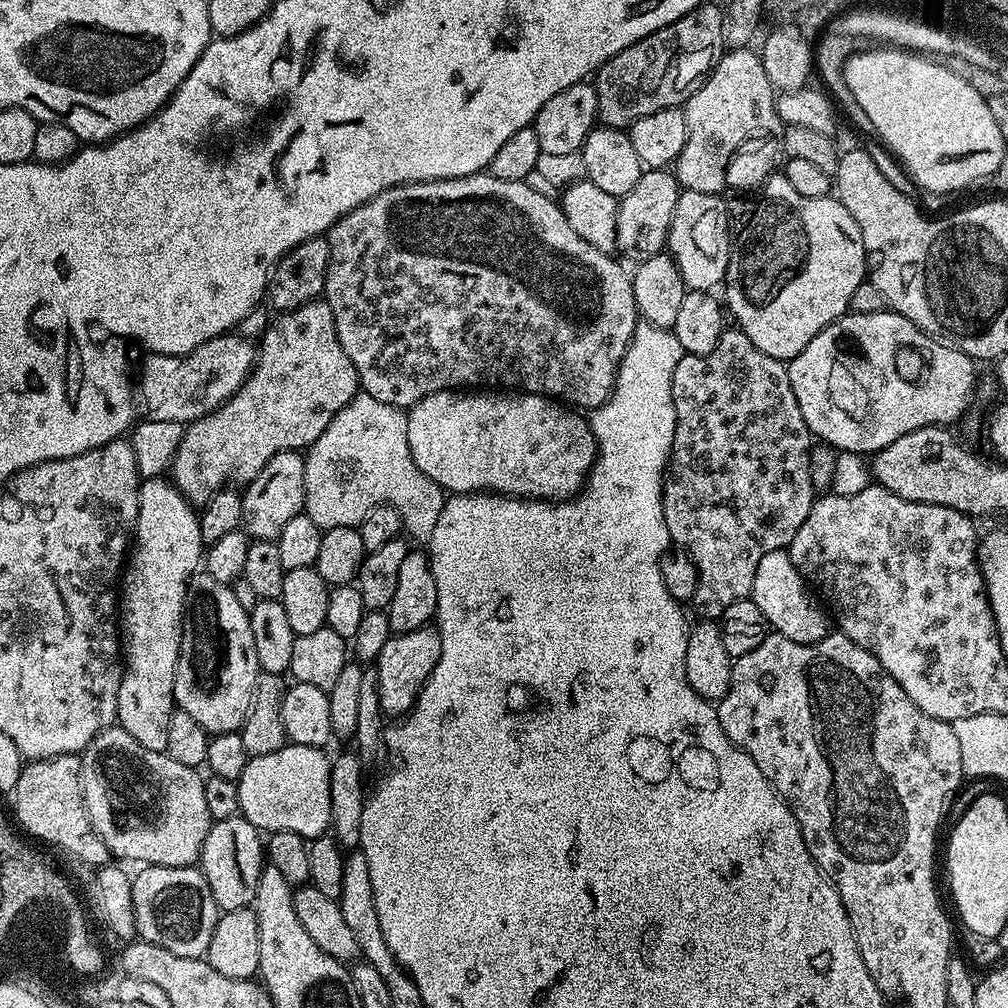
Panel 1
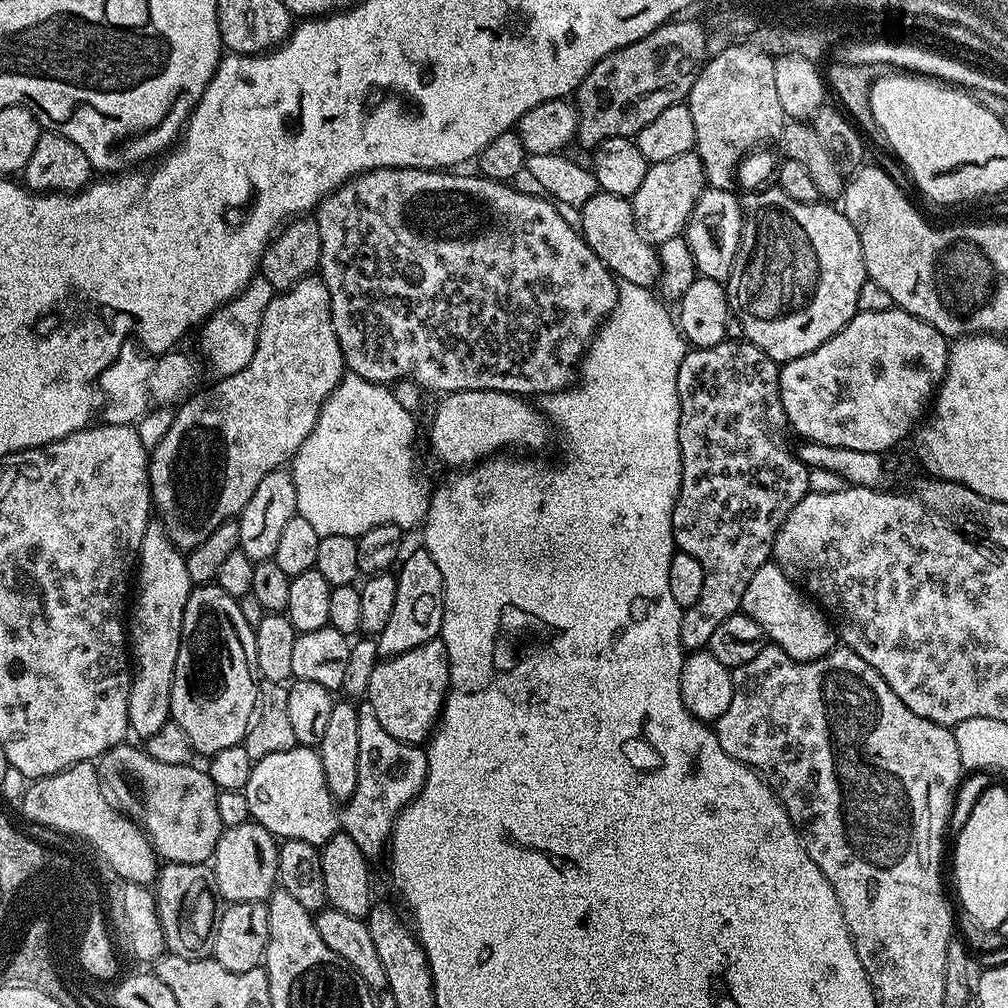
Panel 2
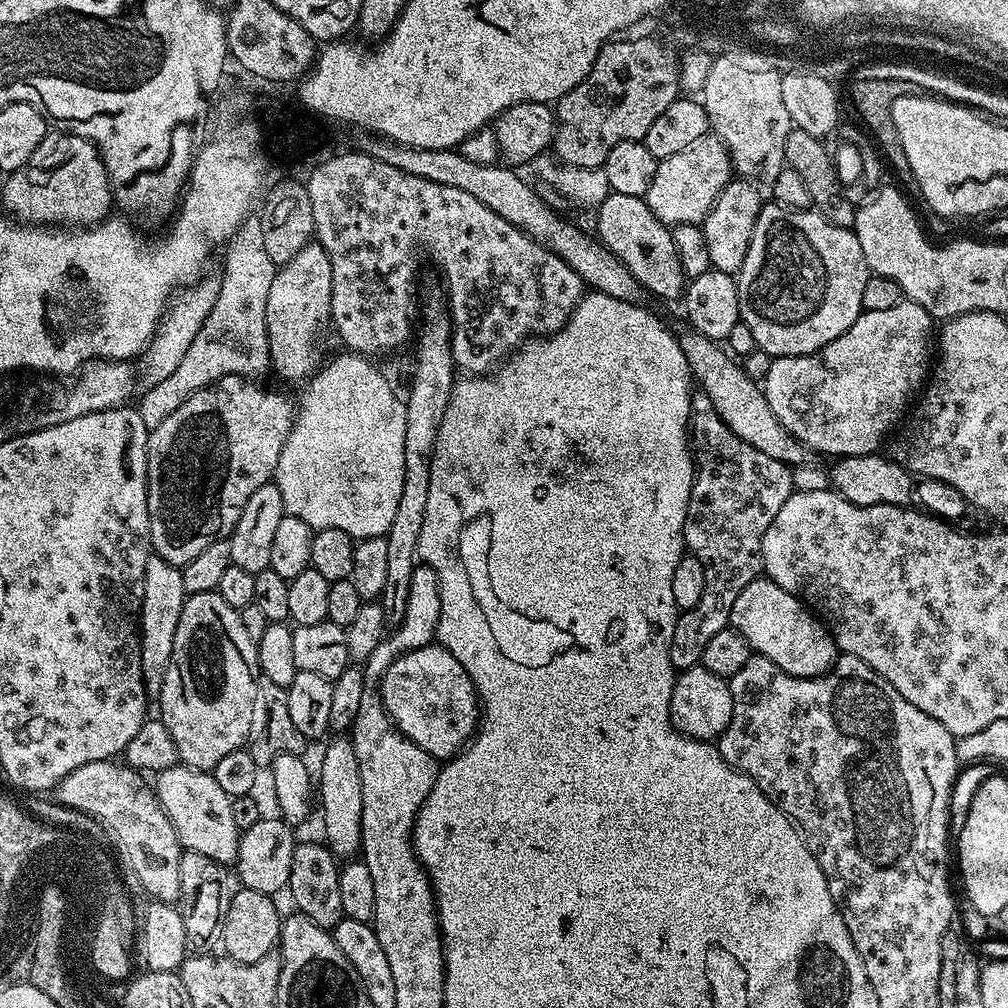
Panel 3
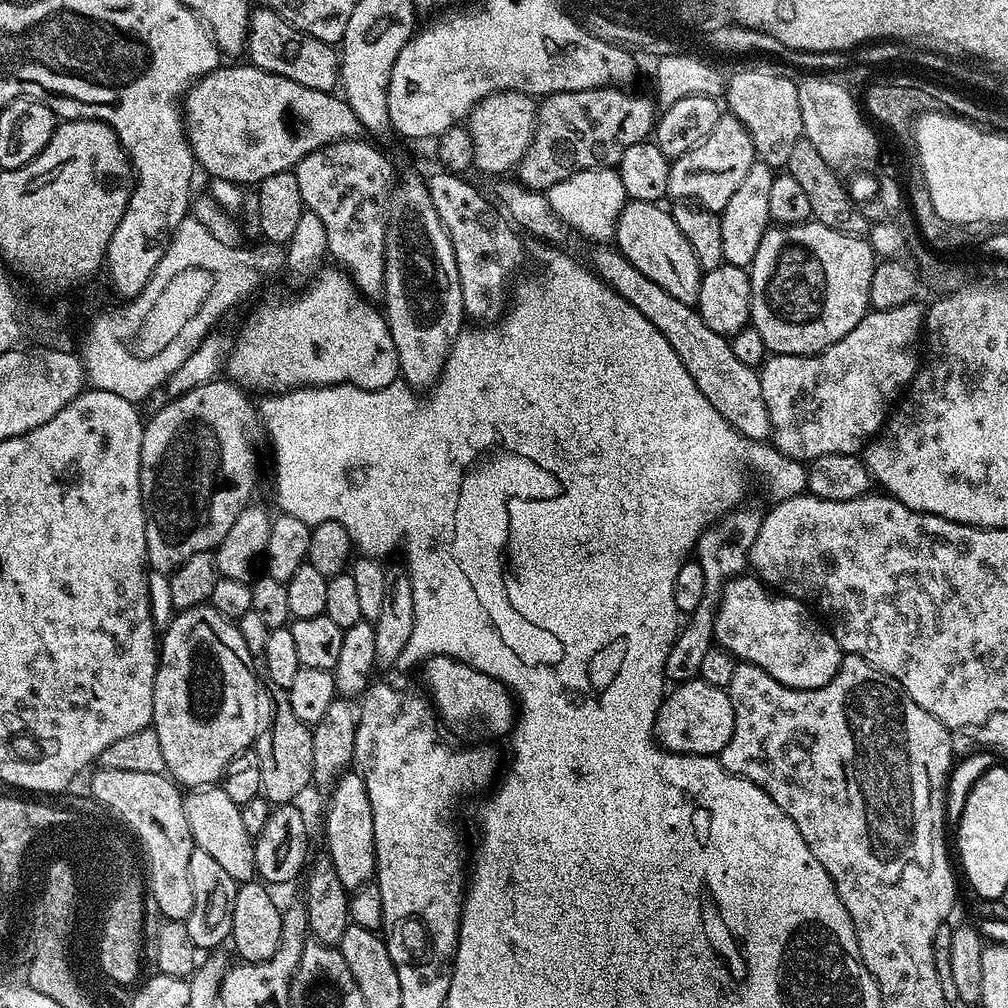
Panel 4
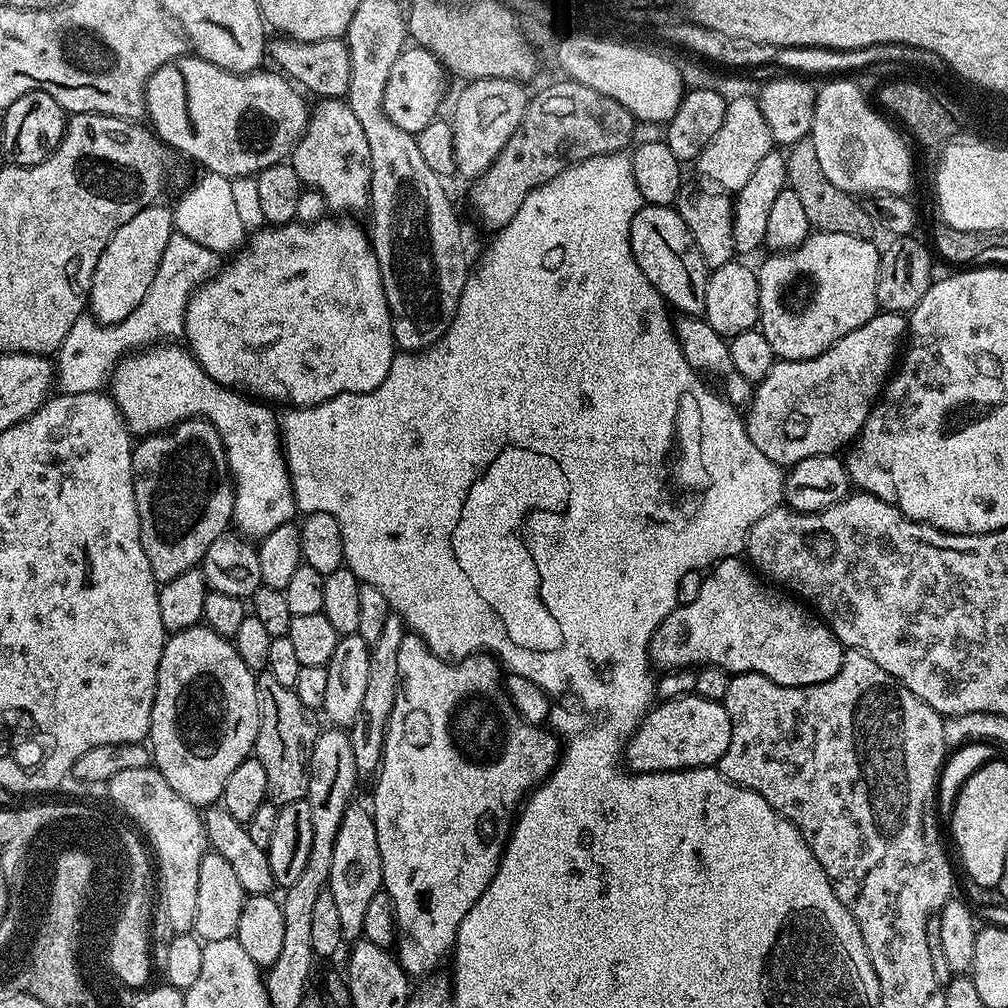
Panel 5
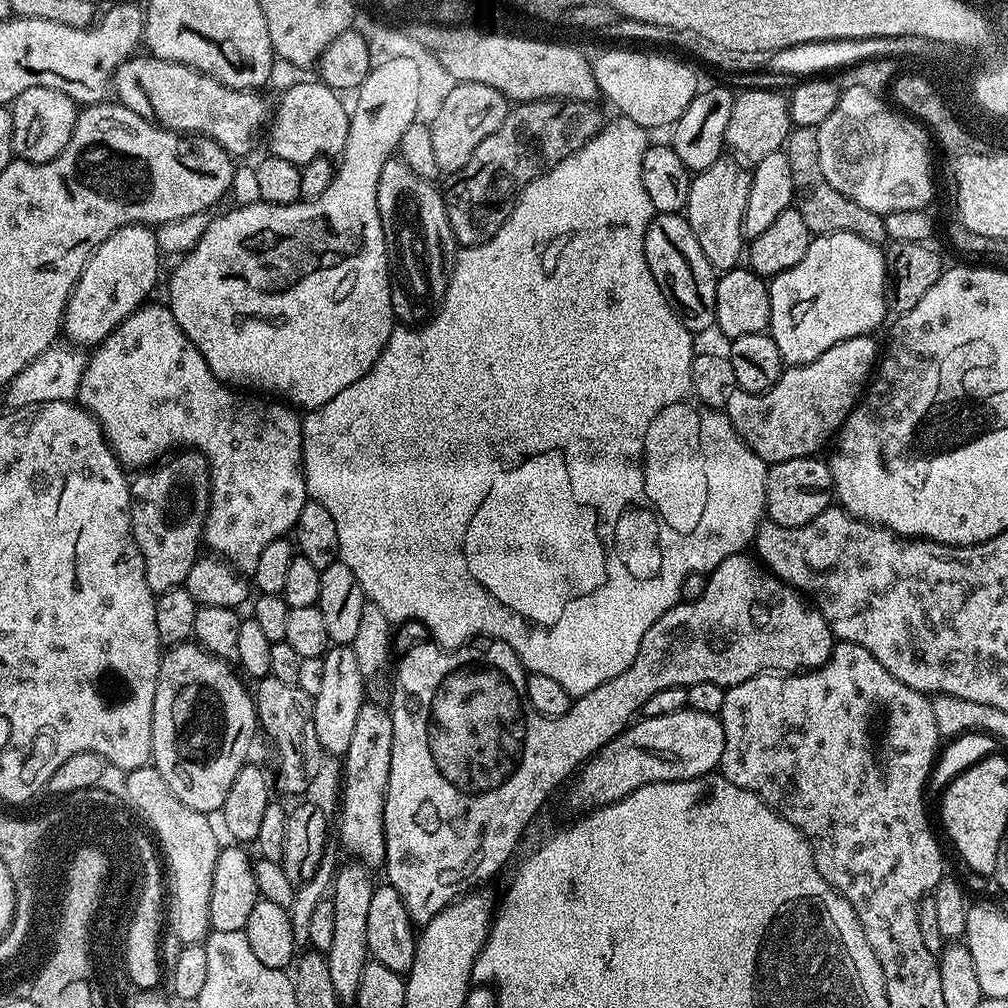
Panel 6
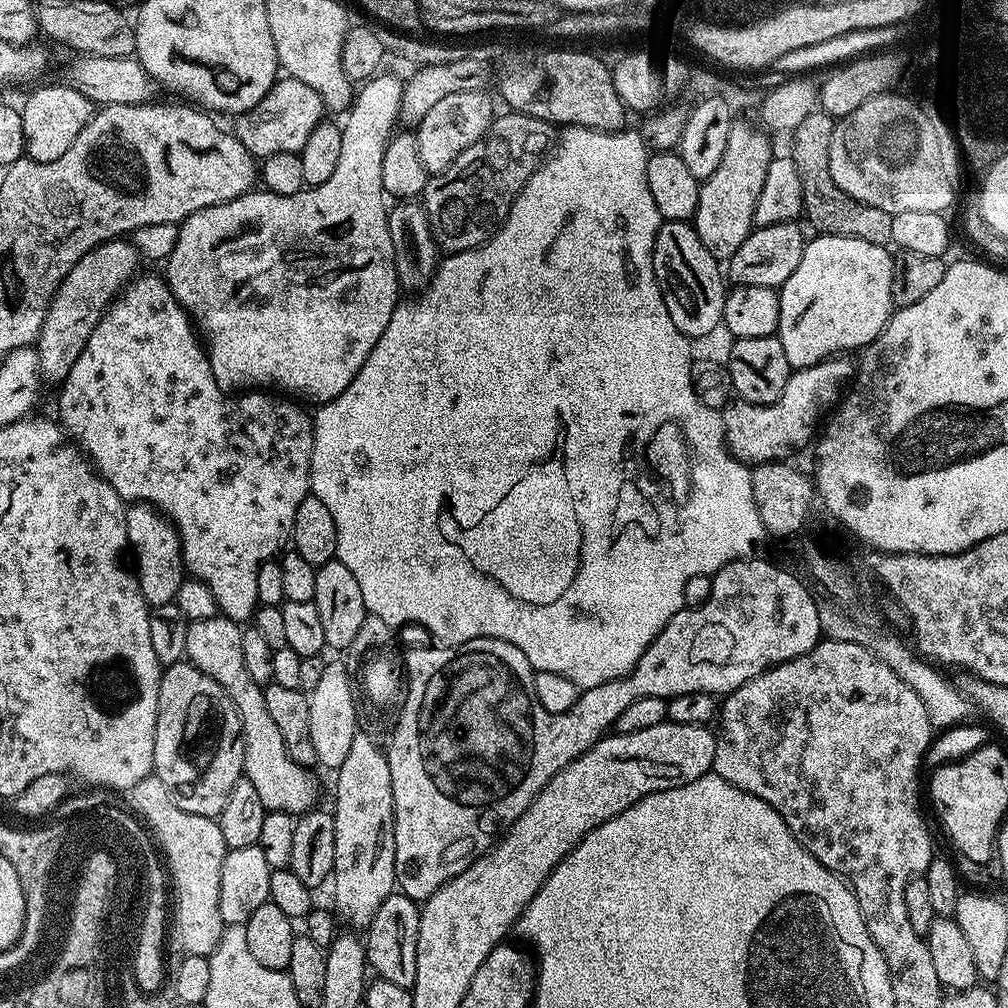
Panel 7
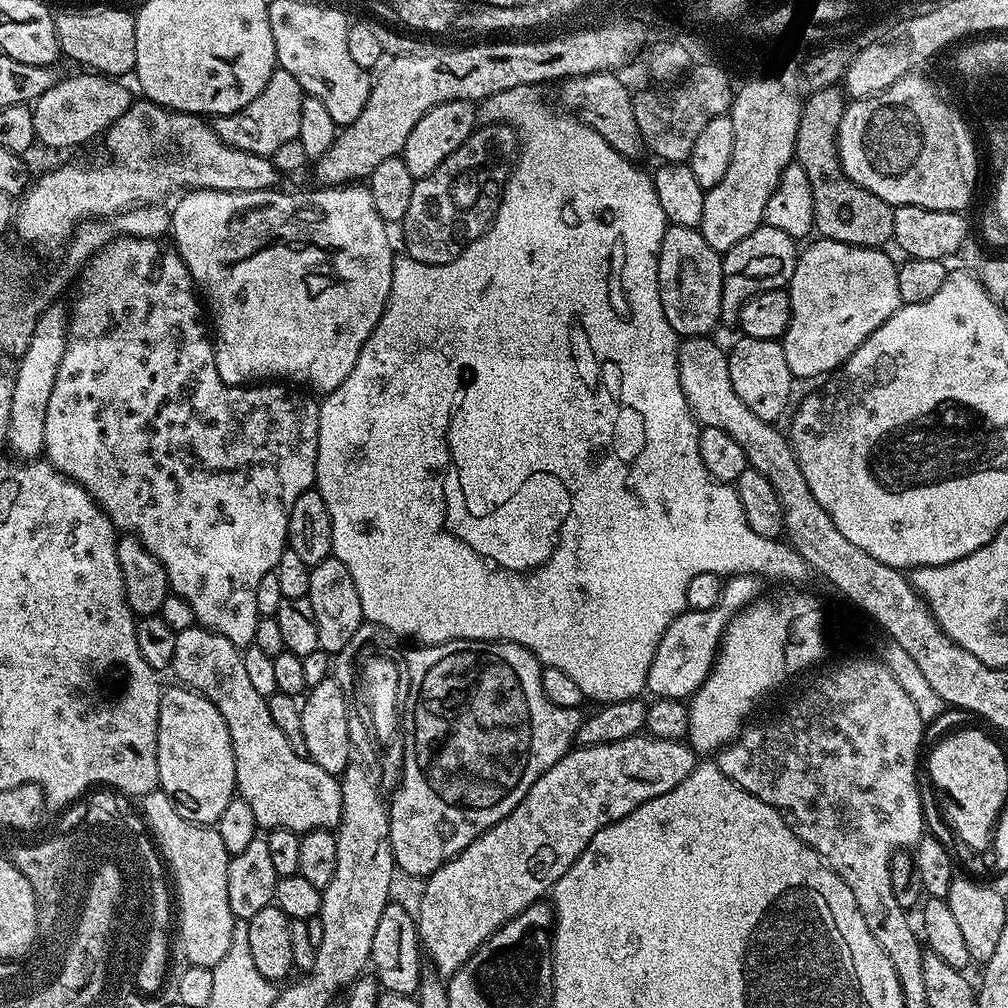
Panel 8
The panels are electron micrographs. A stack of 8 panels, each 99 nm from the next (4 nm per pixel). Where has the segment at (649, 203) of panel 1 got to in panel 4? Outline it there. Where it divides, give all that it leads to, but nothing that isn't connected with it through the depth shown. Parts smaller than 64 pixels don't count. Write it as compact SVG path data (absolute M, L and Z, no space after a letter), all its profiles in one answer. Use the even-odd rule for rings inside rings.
M723 113L704 142L670 163L668 196L684 202L694 201L719 213L729 202L738 185L756 163L755 148L749 132L732 113Z

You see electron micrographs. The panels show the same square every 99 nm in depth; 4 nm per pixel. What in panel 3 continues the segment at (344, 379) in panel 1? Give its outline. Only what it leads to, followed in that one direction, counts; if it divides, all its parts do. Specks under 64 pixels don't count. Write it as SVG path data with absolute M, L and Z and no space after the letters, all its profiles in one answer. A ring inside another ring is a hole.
M319 242L302 246L290 262L279 265L270 294L266 297L266 334L272 359L271 371L284 380L307 381L321 367L320 339L332 315L332 271L330 258ZM224 376L221 380L216 380L213 384L207 384L204 388L191 392L158 426L148 433L148 517L150 518L150 538L152 539L151 551L155 555L161 556L166 562L183 566L190 562L190 558L195 558L197 554L202 554L210 542L222 540L232 535L234 526L238 518L242 518L242 510L246 502L250 502L250 494L258 490L258 486L269 483L275 477L278 458L282 454L282 446L286 444L286 438L292 429L292 422L296 418L296 408L280 392L263 392L260 388L248 388L249 381L242 376Z

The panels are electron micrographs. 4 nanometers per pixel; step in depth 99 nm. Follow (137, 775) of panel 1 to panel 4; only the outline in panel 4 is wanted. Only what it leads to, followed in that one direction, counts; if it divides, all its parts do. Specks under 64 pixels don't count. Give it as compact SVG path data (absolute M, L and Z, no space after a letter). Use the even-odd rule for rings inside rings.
M220 786L198 788L189 791L184 796L184 809L186 810L186 822L190 822L193 845L206 850L206 854L211 854L222 865L222 870L226 870L226 874L230 874L230 878L234 878L237 882L251 881L256 876L256 863L254 862L256 846L254 838L250 834L246 834L245 828L242 826L240 805L230 802L230 794L226 794L223 787Z

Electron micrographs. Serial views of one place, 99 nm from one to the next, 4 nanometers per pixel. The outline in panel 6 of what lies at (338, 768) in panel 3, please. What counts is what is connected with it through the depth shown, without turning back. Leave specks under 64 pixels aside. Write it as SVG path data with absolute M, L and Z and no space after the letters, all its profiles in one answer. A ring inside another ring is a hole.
M359 862L341 863L332 882L330 899L334 906L334 939L326 953L330 966L330 979L341 1002L355 1001L358 982L362 982L362 970L368 965L368 943L366 942L366 921L370 911L370 898L374 891L373 873Z

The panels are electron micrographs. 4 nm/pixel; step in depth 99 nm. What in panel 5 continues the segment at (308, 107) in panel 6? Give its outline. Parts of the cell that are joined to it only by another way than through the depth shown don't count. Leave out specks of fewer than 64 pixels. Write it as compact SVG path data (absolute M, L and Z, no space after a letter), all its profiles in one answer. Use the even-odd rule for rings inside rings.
M321 99L311 109L308 125L300 141L292 149L290 163L301 185L320 192L329 209L336 214L354 214L369 207L372 198L372 167L370 146L362 134L362 122L354 118L354 110L343 99ZM336 211L336 212L335 212Z

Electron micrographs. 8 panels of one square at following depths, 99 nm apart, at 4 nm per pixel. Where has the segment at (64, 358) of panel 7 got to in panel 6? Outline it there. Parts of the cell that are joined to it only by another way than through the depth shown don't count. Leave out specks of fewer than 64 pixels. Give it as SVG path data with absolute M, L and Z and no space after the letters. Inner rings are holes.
M128 224L110 234L110 238L106 238L106 242L94 250L70 294L64 311L63 335L68 335L72 339L69 341L76 346L99 346L129 314L151 297L148 295L160 276L160 257L162 251L156 241L156 233L147 224Z

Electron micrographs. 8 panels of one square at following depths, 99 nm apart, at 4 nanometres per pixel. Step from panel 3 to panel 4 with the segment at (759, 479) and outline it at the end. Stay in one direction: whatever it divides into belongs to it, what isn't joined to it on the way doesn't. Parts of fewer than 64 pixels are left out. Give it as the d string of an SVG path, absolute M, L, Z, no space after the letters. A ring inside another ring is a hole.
M737 506L724 513L719 520L712 521L704 532L696 539L694 545L695 559L700 561L702 570L706 570L706 594L698 606L687 617L688 625L681 627L676 633L670 650L666 654L664 675L669 681L683 682L699 677L706 650L714 646L714 622L716 609L724 595L724 588L731 580L736 579L749 567L748 555L754 546L754 538L758 538L758 526L762 515L761 509Z

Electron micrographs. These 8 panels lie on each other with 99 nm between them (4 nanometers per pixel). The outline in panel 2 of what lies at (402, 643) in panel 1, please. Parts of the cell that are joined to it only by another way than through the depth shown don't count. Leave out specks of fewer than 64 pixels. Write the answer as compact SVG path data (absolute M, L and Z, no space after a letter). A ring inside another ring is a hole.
M437 638L422 642L422 646L414 646L414 650L398 652L377 660L374 671L370 673L366 702L390 738L420 746L431 737L439 721L444 699L448 696L449 682L448 655L444 641Z

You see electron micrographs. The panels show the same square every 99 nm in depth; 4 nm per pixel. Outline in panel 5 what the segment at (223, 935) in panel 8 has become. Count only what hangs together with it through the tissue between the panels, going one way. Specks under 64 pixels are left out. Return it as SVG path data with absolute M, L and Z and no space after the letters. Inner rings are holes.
M154 766L122 770L107 780L107 788L107 799L143 833L154 853L154 868L158 873L158 908L164 911L165 922L173 928L173 933L191 933L194 914L198 914L198 866L202 866L202 858L210 851L201 809L186 802L186 798L182 798L182 794L178 794L178 790L174 790L174 786L170 786Z

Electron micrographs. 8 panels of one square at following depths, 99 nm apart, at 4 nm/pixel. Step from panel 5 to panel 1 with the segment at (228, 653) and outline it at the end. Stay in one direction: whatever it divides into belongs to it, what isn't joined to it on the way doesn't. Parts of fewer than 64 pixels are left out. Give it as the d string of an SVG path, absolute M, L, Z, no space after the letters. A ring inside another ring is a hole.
M203 570L189 578L184 607L184 629L172 691L175 707L190 714L190 718L194 718L194 722L198 722L198 726L202 726L210 734L239 732L244 727L244 720L252 705L256 676L261 672L258 658L254 654L254 633L250 631L248 612L242 610L229 585L210 578L210 574Z

